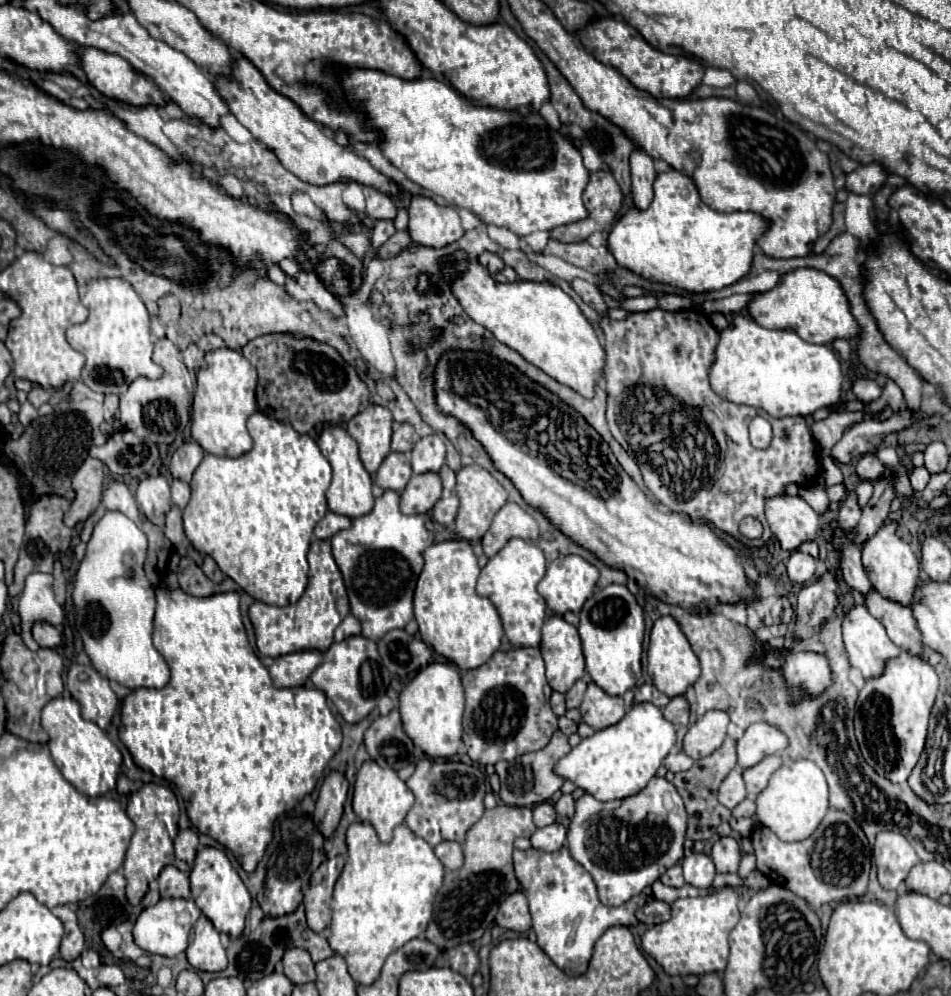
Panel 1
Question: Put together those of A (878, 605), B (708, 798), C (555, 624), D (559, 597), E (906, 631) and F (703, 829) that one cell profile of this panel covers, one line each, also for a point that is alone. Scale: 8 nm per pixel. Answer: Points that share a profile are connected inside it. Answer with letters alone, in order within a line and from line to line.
A E
B F
C
D

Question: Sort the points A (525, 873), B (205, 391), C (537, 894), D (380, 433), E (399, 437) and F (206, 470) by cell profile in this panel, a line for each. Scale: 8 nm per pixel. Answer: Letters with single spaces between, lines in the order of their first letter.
A C
B
D
E
F

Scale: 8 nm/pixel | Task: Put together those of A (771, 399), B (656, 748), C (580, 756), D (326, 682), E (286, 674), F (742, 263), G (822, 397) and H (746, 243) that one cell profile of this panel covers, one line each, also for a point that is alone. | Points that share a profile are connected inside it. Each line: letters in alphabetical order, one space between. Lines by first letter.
A G
B C
D
E
F H

